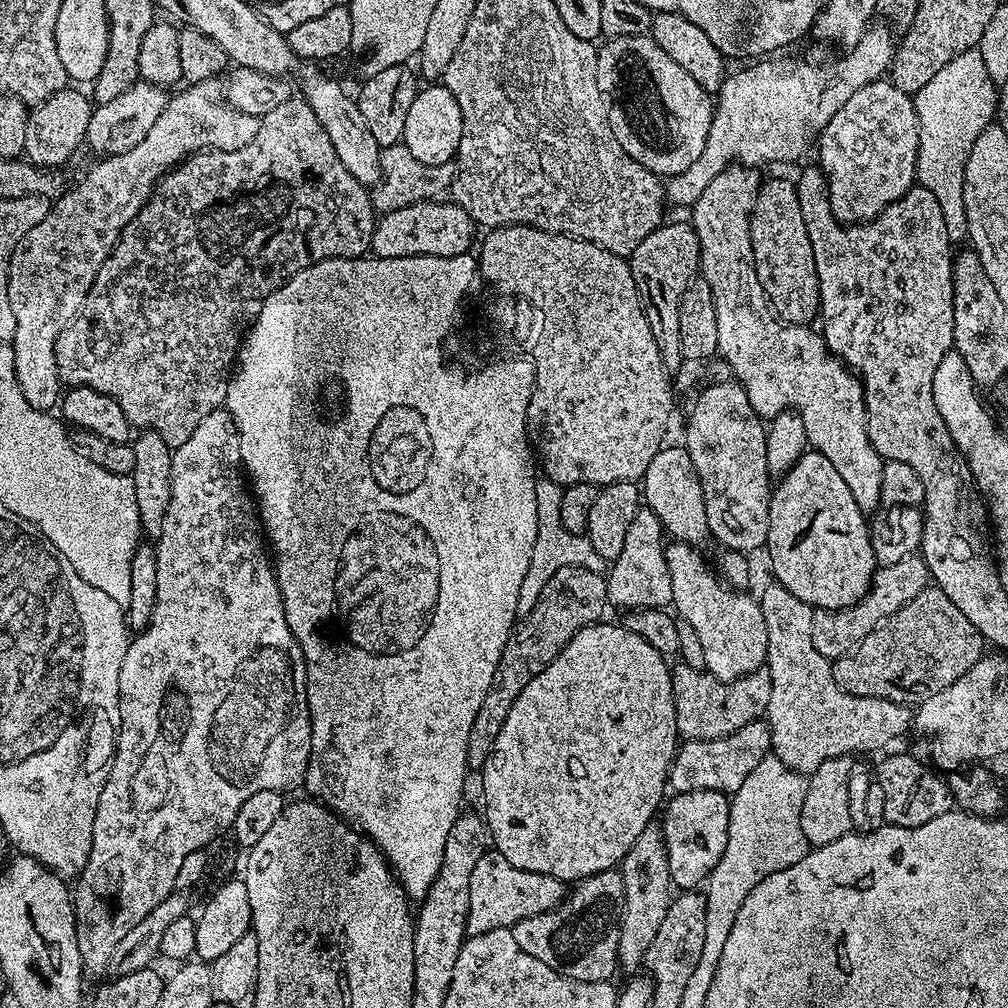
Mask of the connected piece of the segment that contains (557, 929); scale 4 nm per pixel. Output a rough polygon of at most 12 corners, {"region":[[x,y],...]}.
{"region":[[622,874],[579,881],[511,930],[578,982],[618,972]]}

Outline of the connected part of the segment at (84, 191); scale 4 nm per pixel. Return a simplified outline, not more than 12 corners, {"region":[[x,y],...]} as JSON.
{"region":[[207,87],[99,159],[20,239],[8,289],[18,386],[59,405],[56,338],[160,180],[238,150],[257,117]]}

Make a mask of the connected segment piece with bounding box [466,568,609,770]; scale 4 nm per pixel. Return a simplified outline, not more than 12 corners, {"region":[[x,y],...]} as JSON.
{"region":[[585,568],[543,581],[512,629],[466,742],[483,769],[494,738],[541,670],[609,607]]}

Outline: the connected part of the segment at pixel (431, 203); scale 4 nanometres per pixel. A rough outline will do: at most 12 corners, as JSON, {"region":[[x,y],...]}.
{"region":[[421,200],[383,213],[371,255],[462,256],[470,214]]}

